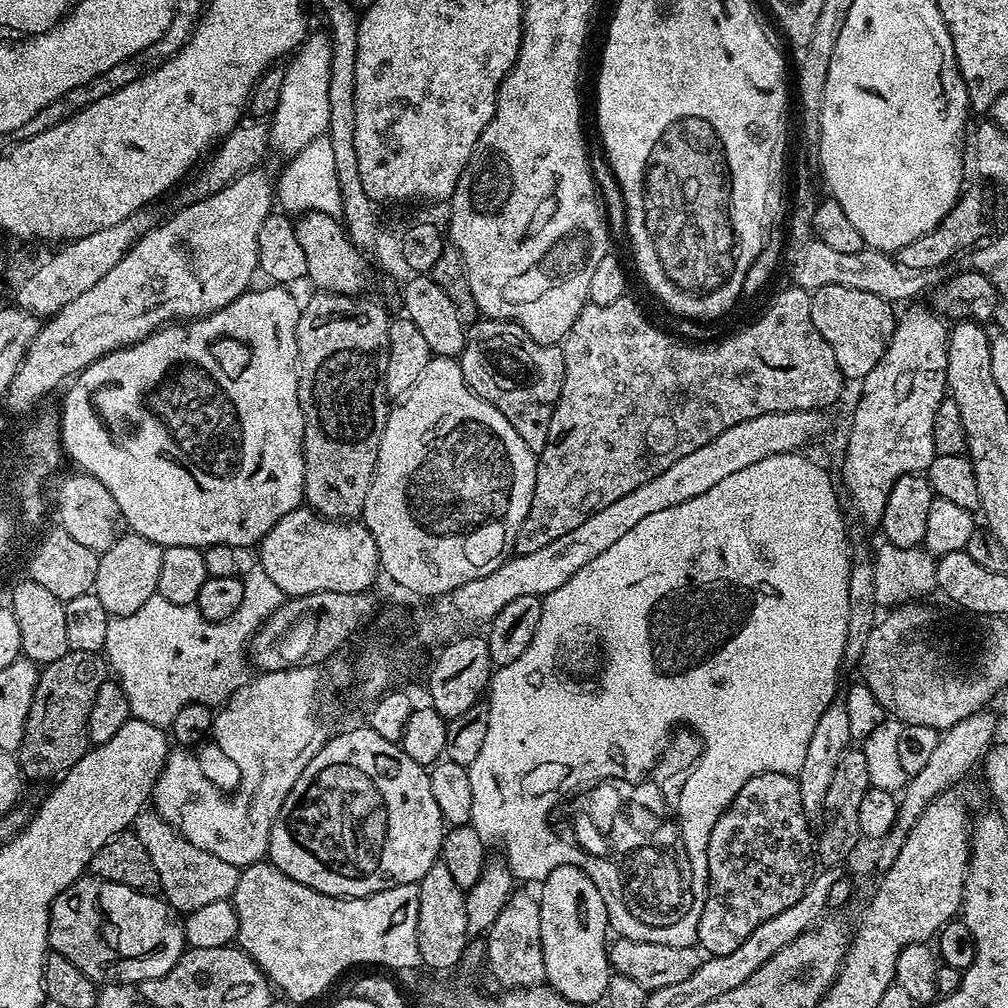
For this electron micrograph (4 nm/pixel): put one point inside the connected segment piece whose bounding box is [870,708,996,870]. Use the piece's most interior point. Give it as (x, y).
(961, 746)

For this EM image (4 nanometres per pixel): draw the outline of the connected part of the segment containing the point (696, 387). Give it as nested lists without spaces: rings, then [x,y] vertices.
[[[790,286],[784,288],[772,300],[772,305],[757,318],[753,324],[745,326],[741,332],[712,344],[709,348],[695,348],[692,344],[683,344],[672,336],[667,336],[660,328],[655,328],[644,317],[644,312],[631,300],[631,295],[626,294],[618,302],[610,302],[610,306],[598,306],[587,303],[584,309],[574,318],[574,326],[564,336],[562,341],[564,353],[564,381],[558,402],[554,406],[554,414],[550,418],[550,434],[546,438],[546,446],[538,453],[536,462],[536,481],[534,494],[530,502],[530,510],[516,534],[515,551],[519,554],[530,554],[534,550],[542,550],[542,546],[550,546],[554,538],[562,538],[562,534],[570,534],[574,526],[582,526],[590,514],[598,514],[602,506],[610,506],[610,502],[618,502],[618,498],[630,494],[630,490],[638,490],[642,482],[650,482],[666,466],[674,466],[678,458],[698,450],[698,446],[706,446],[722,430],[730,430],[730,426],[738,426],[738,422],[746,422],[746,418],[758,418],[758,414],[771,412],[793,412],[794,410],[828,410],[828,407],[844,392],[846,378],[838,366],[838,358],[834,358],[834,350],[830,350],[830,342],[818,334],[818,326],[814,326],[812,317],[812,298],[807,288]]]

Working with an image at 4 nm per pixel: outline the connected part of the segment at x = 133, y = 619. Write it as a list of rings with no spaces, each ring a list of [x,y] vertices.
[[[252,566],[244,580],[244,597],[242,606],[222,622],[210,622],[196,608],[195,604],[175,604],[166,602],[160,595],[150,597],[134,614],[126,614],[109,619],[106,630],[106,642],[103,655],[106,664],[112,668],[120,689],[126,694],[129,713],[142,722],[161,726],[171,725],[178,712],[191,703],[223,706],[232,699],[235,692],[250,679],[250,661],[248,645],[252,635],[285,602],[282,590],[259,566]]]

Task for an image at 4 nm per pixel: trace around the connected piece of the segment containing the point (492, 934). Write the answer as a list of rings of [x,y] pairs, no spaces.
[[[513,891],[508,897],[506,906],[502,906],[502,912],[498,918],[494,918],[494,924],[486,933],[486,968],[496,975],[496,980],[505,989],[533,988],[536,984],[545,983],[544,959],[542,958],[542,922],[540,921],[540,901],[535,895],[528,892]]]

